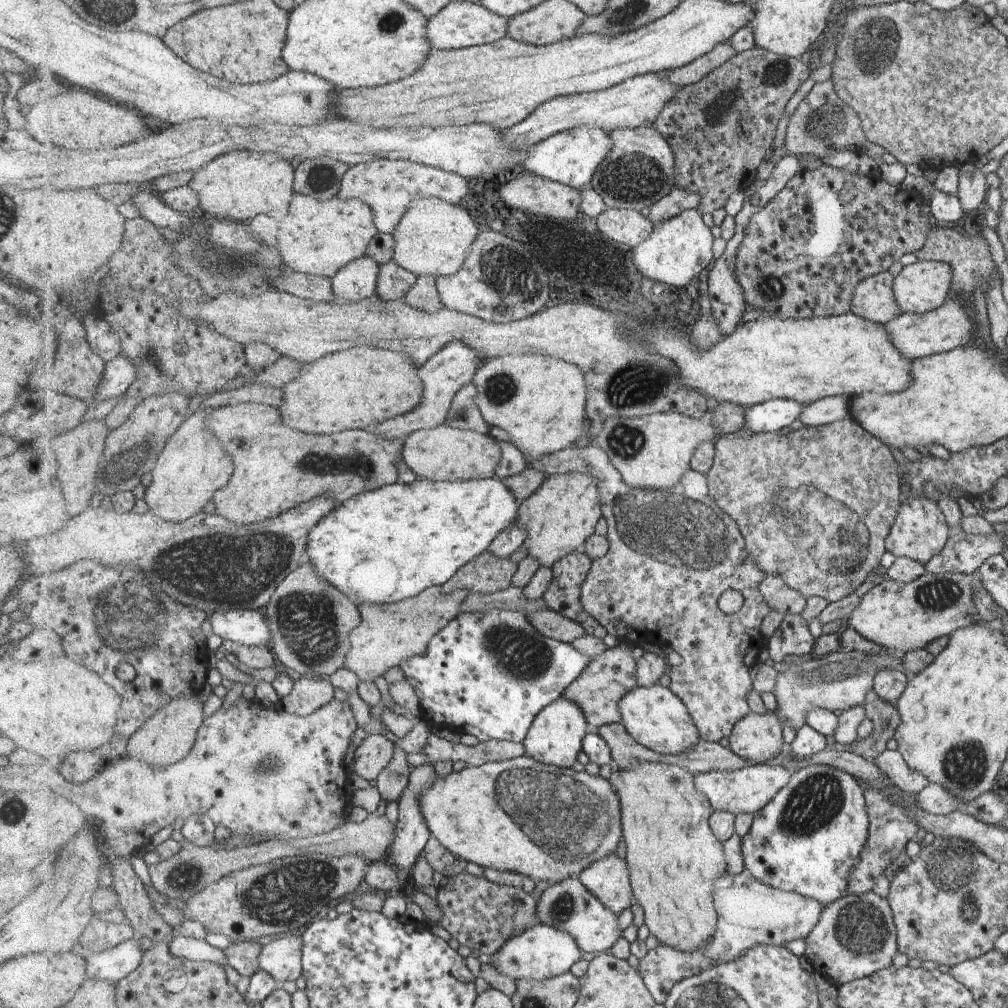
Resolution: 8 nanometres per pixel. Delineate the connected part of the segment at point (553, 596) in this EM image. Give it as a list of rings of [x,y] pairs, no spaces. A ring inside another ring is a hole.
[[[582,548],[565,555],[554,564],[553,582],[543,597],[547,608],[580,622],[586,628],[587,635],[605,639],[608,630],[584,609],[580,601],[592,563],[592,558]]]

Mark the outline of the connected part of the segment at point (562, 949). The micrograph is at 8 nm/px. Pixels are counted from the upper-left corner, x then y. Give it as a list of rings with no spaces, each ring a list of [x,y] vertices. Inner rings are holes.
[[[540,922],[533,928],[511,937],[492,955],[492,962],[497,970],[514,981],[519,982],[523,979],[544,981],[569,972],[573,968],[573,964],[582,959],[582,954],[583,951],[573,936],[554,926],[543,925]]]

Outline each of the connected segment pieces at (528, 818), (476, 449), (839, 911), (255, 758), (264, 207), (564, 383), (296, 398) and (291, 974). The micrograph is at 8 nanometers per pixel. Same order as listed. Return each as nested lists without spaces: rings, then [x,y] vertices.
[[[527,754],[513,760],[489,761],[478,767],[465,766],[461,771],[447,775],[445,778],[438,777],[436,783],[422,794],[420,807],[432,834],[451,852],[484,868],[521,873],[537,882],[556,884],[570,877],[579,878],[583,870],[597,863],[598,860],[606,859],[608,856],[615,855],[615,852],[619,852],[619,844],[623,844],[624,840],[623,807],[620,804],[620,796],[611,788],[608,779],[600,775],[589,775],[584,770],[578,772],[570,767],[550,765]]]
[[[443,424],[412,432],[405,438],[403,455],[403,460],[421,479],[453,482],[495,477],[503,451],[500,441],[491,433]]]
[[[871,891],[864,895],[847,895],[833,904],[830,904],[822,912],[822,919],[817,927],[807,938],[806,958],[825,970],[829,976],[841,986],[857,979],[864,979],[882,971],[891,965],[891,958],[897,952],[895,946],[895,926],[893,926],[893,912],[886,898],[881,898]]]
[[[239,699],[237,703],[230,704],[230,707],[217,709],[212,715],[204,720],[203,726],[199,729],[198,739],[191,754],[187,755],[182,761],[175,764],[158,767],[150,765],[141,759],[127,756],[117,761],[115,766],[109,765],[107,770],[101,769],[97,772],[97,776],[91,780],[91,786],[97,790],[99,794],[99,820],[103,820],[103,832],[107,832],[107,840],[114,846],[114,851],[120,857],[129,859],[133,850],[144,849],[150,847],[153,842],[153,834],[173,825],[177,818],[184,821],[191,818],[191,815],[210,816],[214,823],[222,824],[229,828],[233,833],[248,835],[249,837],[266,837],[267,839],[303,839],[304,837],[314,837],[317,835],[325,835],[328,832],[342,826],[345,823],[350,808],[353,807],[352,800],[354,798],[353,784],[349,780],[349,771],[345,768],[345,754],[349,752],[349,746],[353,742],[353,734],[359,728],[358,720],[355,718],[354,710],[349,704],[334,700],[329,704],[323,705],[319,710],[313,712],[309,716],[299,716],[287,712],[281,706],[265,707],[257,700]]]
[[[239,149],[218,156],[196,173],[189,186],[198,194],[200,206],[206,217],[239,220],[248,223],[259,214],[269,214],[277,206],[287,206],[294,199],[295,168],[277,152],[260,153]]]
[[[542,353],[505,355],[485,360],[474,378],[479,389],[477,404],[490,426],[504,428],[511,442],[524,452],[527,462],[548,454],[564,451],[577,444],[586,431],[587,384],[583,370],[577,364]]]
[[[369,346],[337,351],[302,366],[299,376],[281,390],[285,404],[281,404],[281,412],[291,428],[313,434],[331,434],[347,428],[373,429],[379,423],[413,411],[422,403],[424,382],[420,368],[408,352]]]
[[[287,933],[272,940],[259,955],[261,970],[270,972],[279,984],[299,980],[303,975],[303,945],[301,933]]]

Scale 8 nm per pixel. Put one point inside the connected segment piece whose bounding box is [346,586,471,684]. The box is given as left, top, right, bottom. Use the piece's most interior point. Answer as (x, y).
(390, 633)

